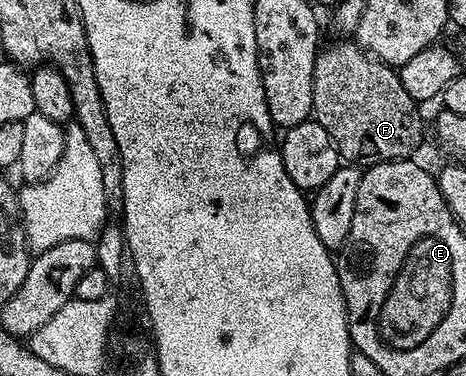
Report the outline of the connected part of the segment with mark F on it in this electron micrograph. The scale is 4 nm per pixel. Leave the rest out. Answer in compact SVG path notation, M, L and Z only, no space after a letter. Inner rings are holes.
M339 41L343 42L328 50L327 47L320 49L315 56L311 105L314 121L331 134L344 163L359 164L362 158L380 162L410 159L414 155L411 153L423 142L420 103L405 92L396 67L380 62L358 41Z

